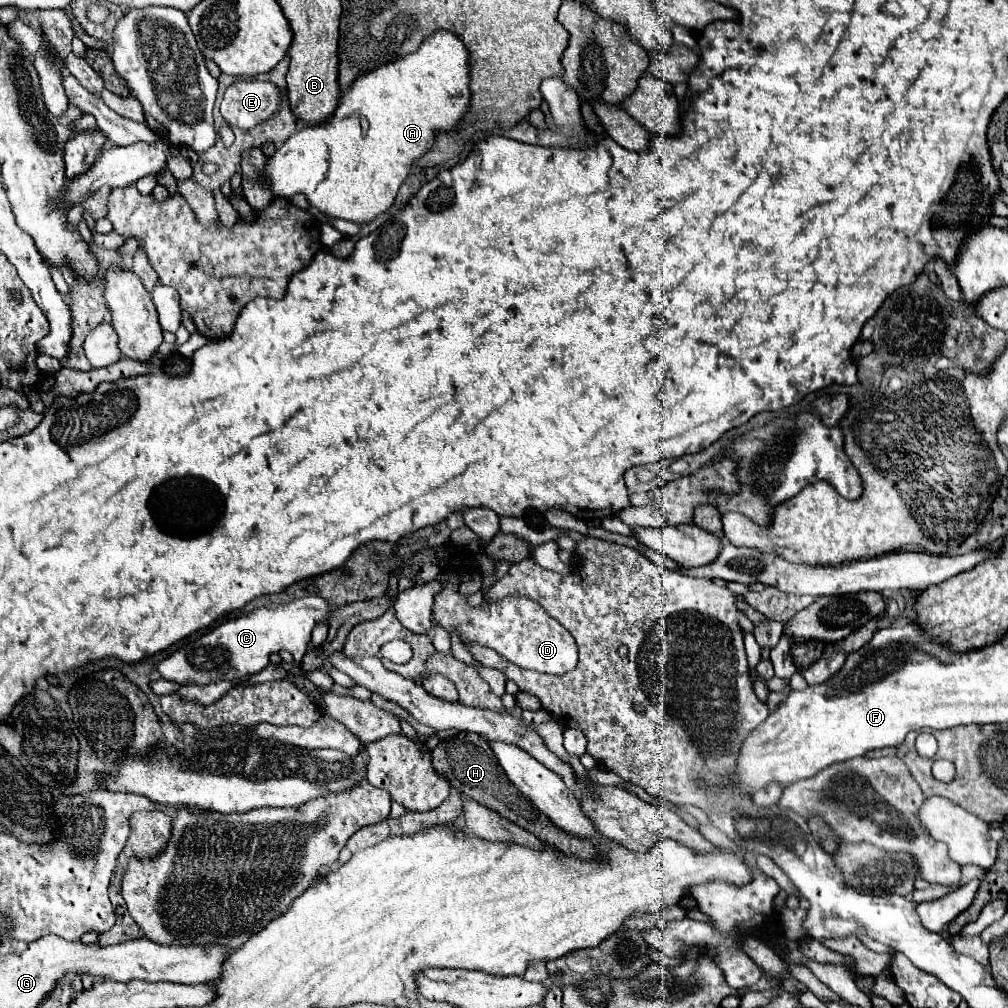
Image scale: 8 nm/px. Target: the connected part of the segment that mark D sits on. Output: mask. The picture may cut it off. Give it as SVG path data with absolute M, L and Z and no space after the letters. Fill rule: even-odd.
M442 583L444 589L434 601L434 621L440 621L448 631L458 629L460 639L480 643L484 647L496 649L506 659L514 659L516 665L526 669L536 669L542 673L568 673L576 667L578 651L570 633L538 603L524 597L508 597L504 601L480 607L468 607L466 599L456 595L456 585Z

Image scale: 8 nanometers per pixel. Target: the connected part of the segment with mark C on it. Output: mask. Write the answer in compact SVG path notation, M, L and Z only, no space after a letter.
M308 595L272 609L262 607L250 615L228 619L206 633L186 639L184 645L168 659L160 661L156 669L164 679L176 681L180 685L206 685L218 683L222 679L244 679L252 673L258 673L270 665L270 655L280 651L288 651L298 663L310 647L314 627L328 623L330 613L330 603L326 603L326 599L318 599L318 595Z

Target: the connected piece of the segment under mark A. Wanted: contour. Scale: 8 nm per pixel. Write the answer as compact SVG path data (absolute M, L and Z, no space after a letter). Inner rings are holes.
M436 31L422 41L414 53L384 63L354 79L330 123L296 131L272 157L268 157L260 181L270 187L274 197L292 199L302 193L312 207L330 217L370 223L392 207L414 161L434 147L436 131L452 131L462 121L462 115L470 109L470 99L470 53L456 33Z

